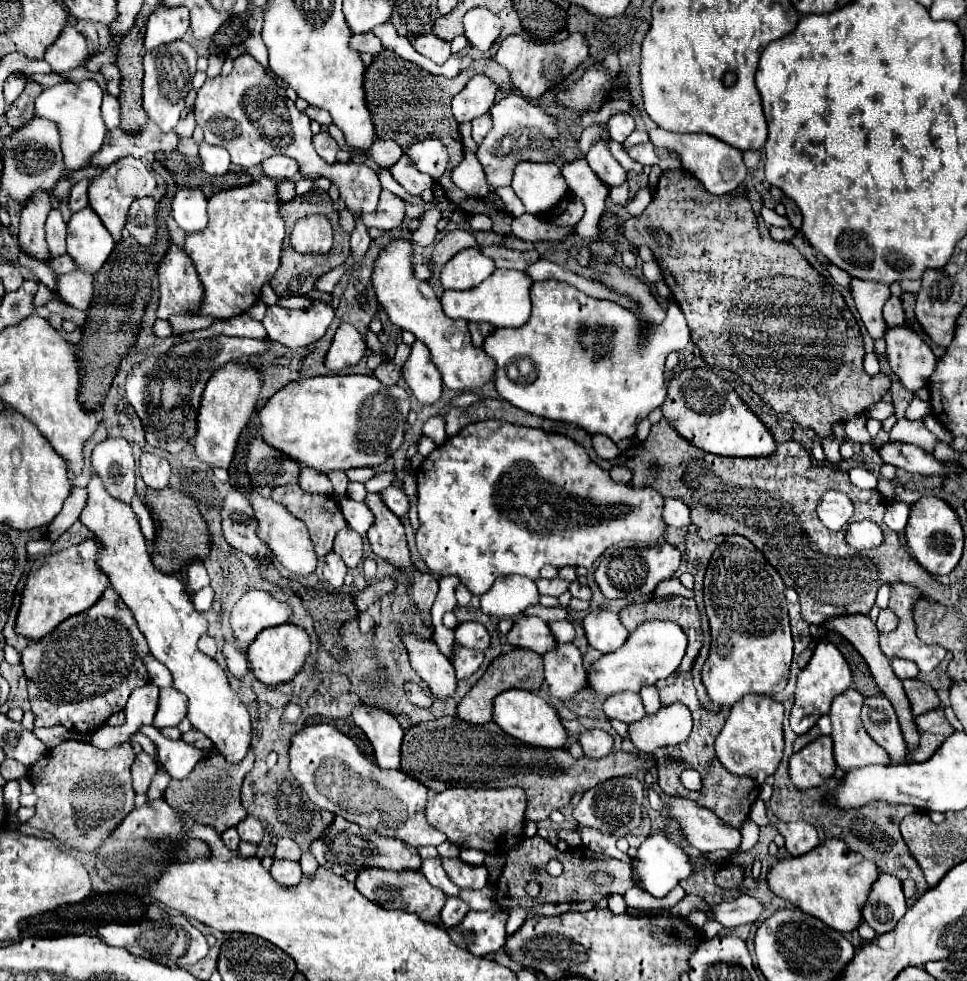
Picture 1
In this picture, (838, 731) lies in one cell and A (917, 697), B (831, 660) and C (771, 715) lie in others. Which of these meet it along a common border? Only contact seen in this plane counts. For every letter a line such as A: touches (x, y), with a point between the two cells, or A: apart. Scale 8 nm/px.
A: apart
B: touches (835, 696)
C: apart

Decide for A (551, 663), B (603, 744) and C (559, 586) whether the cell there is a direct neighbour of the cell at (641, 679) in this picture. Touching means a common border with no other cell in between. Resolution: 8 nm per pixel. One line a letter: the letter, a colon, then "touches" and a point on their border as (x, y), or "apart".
A: touches (586, 679)
B: apart
C: apart

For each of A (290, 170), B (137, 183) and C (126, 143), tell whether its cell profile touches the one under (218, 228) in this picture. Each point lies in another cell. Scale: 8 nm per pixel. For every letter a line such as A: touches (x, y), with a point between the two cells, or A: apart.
A: touches (270, 178)
B: apart
C: apart

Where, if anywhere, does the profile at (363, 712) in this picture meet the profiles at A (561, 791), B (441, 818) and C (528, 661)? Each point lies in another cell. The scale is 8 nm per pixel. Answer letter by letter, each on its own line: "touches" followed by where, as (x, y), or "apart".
A: touches (400, 749)
B: apart
C: apart

